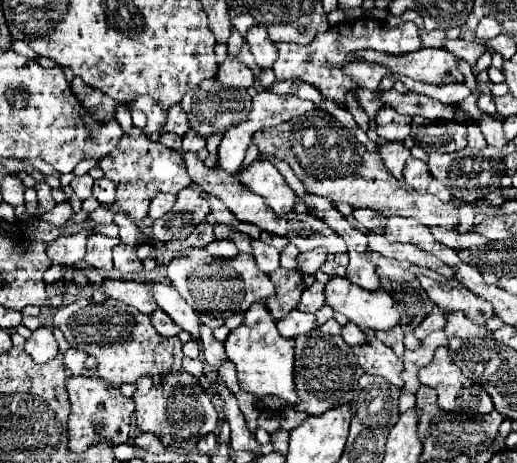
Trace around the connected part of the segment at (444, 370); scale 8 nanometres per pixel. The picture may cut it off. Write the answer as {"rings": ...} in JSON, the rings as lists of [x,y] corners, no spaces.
{"rings":[[[439,347],[435,351],[433,361],[427,367],[419,369],[419,381],[433,387],[437,391],[437,405],[445,411],[453,411],[453,413],[473,413],[473,415],[487,415],[495,409],[493,399],[489,397],[489,393],[485,393],[485,389],[477,383],[473,383],[471,379],[467,379],[461,369],[451,361],[449,357],[449,349],[447,347]]]}

